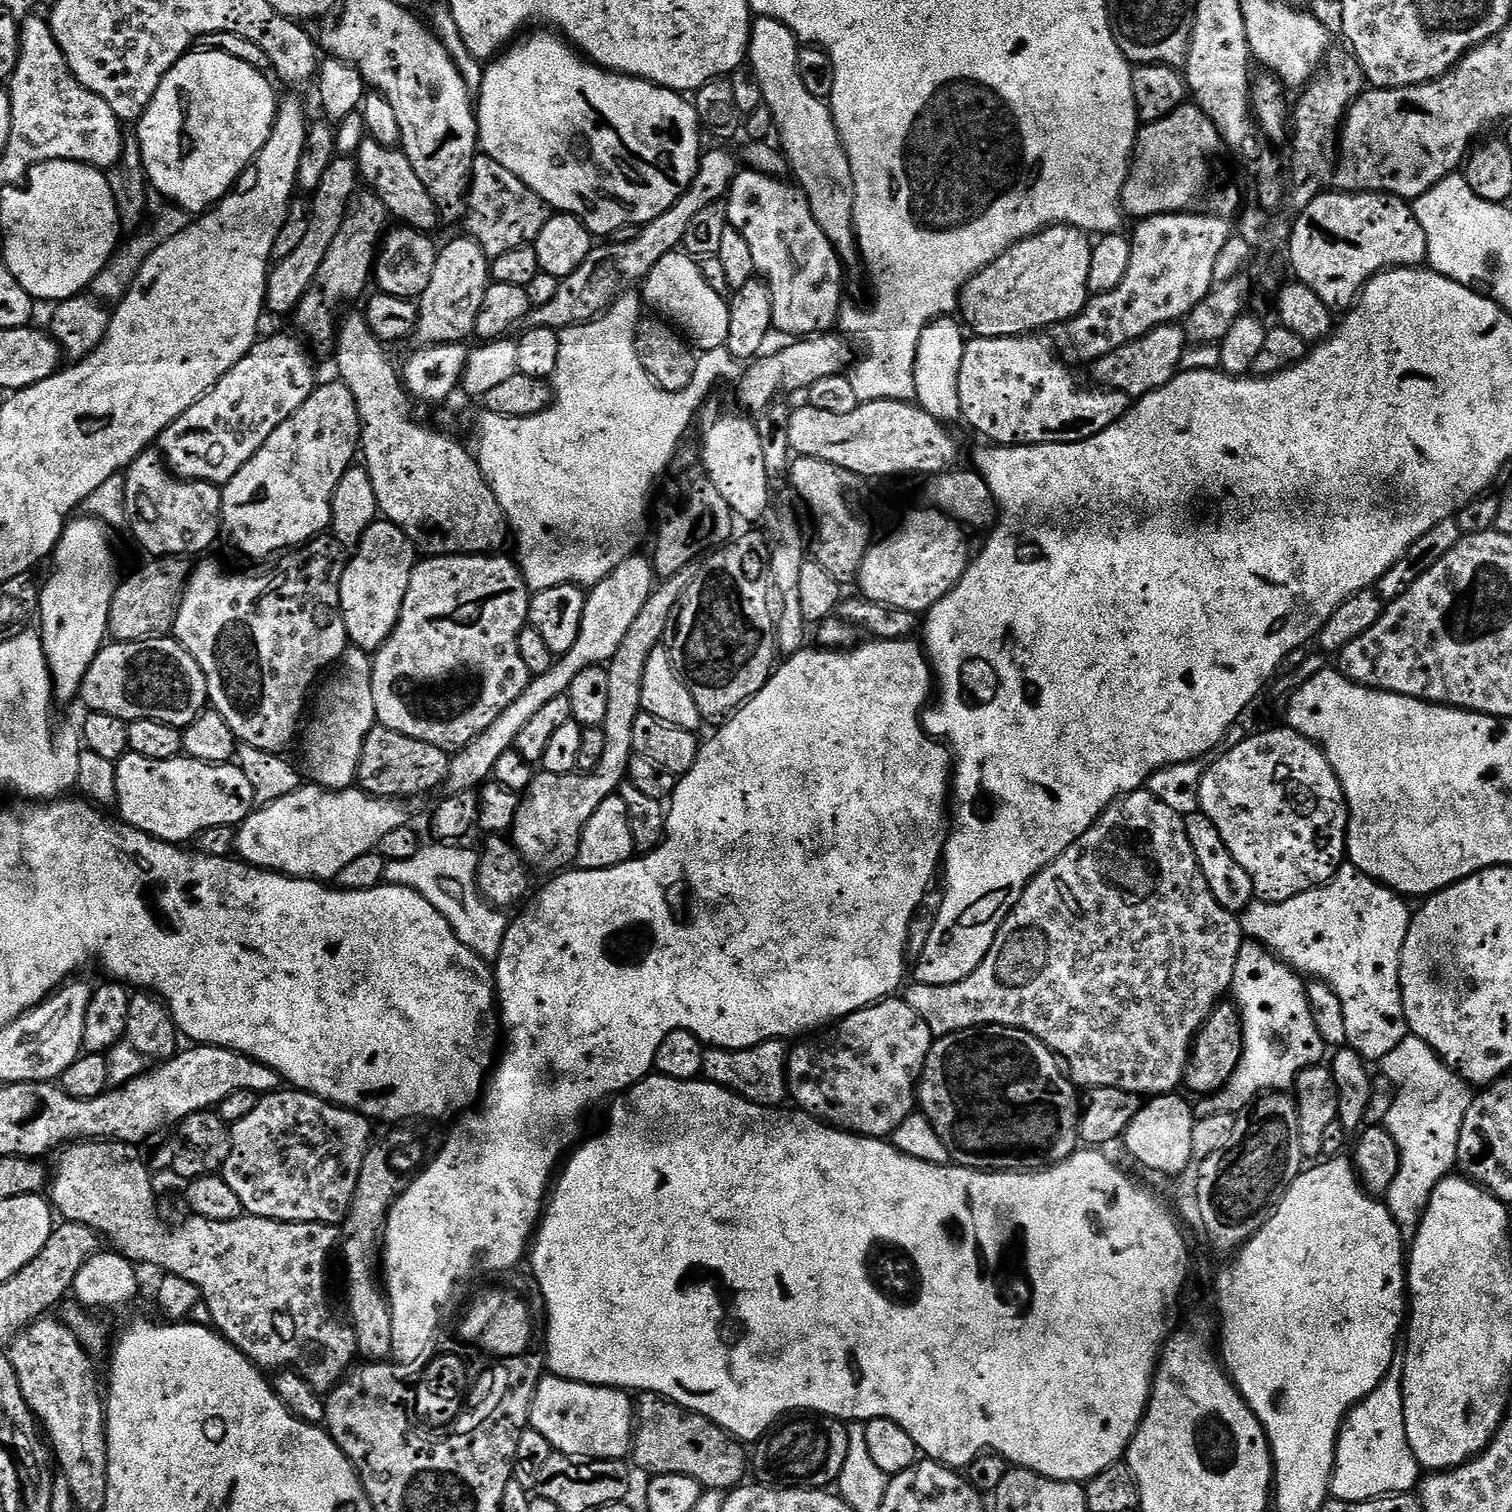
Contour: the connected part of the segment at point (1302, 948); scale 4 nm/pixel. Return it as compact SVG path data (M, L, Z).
M1351 862L1336 872L1336 877L1319 888L1311 888L1286 902L1266 904L1254 902L1239 913L1241 933L1249 941L1261 944L1272 955L1289 964L1301 977L1320 980L1329 984L1338 994L1342 1014L1346 1018L1347 1047L1369 1062L1381 1062L1402 1040L1409 1035L1404 1017L1404 999L1400 993L1400 959L1406 942L1413 913L1408 912L1405 897L1399 892L1371 880Z

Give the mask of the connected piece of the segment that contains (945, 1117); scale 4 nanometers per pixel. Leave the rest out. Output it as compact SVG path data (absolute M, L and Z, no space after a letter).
M1002 1025L970 1028L964 1032L951 1033L948 1036L933 1039L932 1049L924 1063L918 1085L919 1111L928 1119L932 1129L938 1134L938 1138L942 1138L942 1146L946 1146L949 1161L961 1168L977 1168L980 1172L1038 1172L1042 1168L1051 1168L1054 1164L1061 1164L1064 1160L1070 1159L1078 1150L1081 1107L1082 1100L1078 1095L1077 1085L1072 1083L1060 1057L1051 1048L1047 1048L1034 1034L1024 1032L1022 1029L1005 1028Z

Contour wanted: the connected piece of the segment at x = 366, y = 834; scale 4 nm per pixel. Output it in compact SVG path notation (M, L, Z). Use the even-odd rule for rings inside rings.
M301 786L246 817L234 845L243 863L293 878L332 882L354 858L377 851L388 834L409 823L403 803L395 799L370 796L356 786L343 790L311 787Z

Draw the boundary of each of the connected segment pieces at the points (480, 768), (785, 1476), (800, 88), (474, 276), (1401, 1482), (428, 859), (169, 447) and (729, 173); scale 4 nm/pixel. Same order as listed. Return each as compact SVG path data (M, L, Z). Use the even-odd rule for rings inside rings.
M633 554L626 558L609 576L602 578L602 582L591 585L584 602L582 622L574 646L563 652L552 663L550 670L546 670L546 674L531 677L526 690L522 690L522 694L518 694L518 698L514 698L514 702L510 702L510 706L506 706L506 710L502 710L502 714L494 718L494 726L487 728L449 759L446 781L449 793L479 789L491 777L498 758L502 758L506 750L516 747L518 734L522 734L522 729L529 724L530 718L534 718L534 714L538 714L538 710L542 710L542 706L548 705L554 698L568 695L570 682L574 682L574 678L578 678L582 670L599 668L610 663L618 646L622 646L622 638L626 638L634 618L638 618L642 606L646 606L646 598L650 598L654 587L651 559L647 555L640 555Z
M792 1414L769 1428L755 1448L756 1468L769 1485L824 1490L840 1479L842 1462L846 1462L848 1429L845 1421L834 1416Z
M768 16L753 19L747 59L750 61L750 71L762 86L762 98L770 110L778 136L780 132L778 144L784 159L788 161L791 175L796 175L795 183L808 204L814 222L818 222L837 256L844 262L855 261L858 245L852 227L852 172L844 143L840 141L836 124L832 121L831 107L825 101L814 98L798 74L800 49L796 35L782 22L771 20Z
M463 238L464 240L452 240L448 245L439 249L436 265L434 266L434 275L430 277L430 286L426 286L426 290L418 297L418 307L420 310L420 320L416 324L414 333L415 339L421 340L421 345L431 346L433 344L458 344L467 341L467 336L471 337L476 331L476 319L478 318L478 310L482 306L482 298L486 294L490 283L490 257L484 253L478 246L478 242L474 242L471 238Z
M1398 1350L1385 1380L1344 1417L1344 1427L1336 1439L1336 1465L1330 1489L1335 1499L1346 1502L1376 1500L1379 1496L1408 1494L1417 1487L1422 1469L1406 1438L1403 1382L1404 1354Z
M436 842L433 845L433 848L421 847L416 856L405 861L387 861L384 880L422 894L422 898L426 898L426 902L430 902L430 906L434 906L434 910L450 922L456 937L471 952L477 952L483 960L495 962L500 957L510 920L480 895L480 888L476 885L477 853L464 848L468 846L457 846L452 842Z
M295 335L266 336L257 339L256 345L201 400L194 402L190 410L160 434L158 448L172 475L181 480L204 480L217 486L228 484L230 478L262 450L266 438L270 438L270 434L274 434L274 430L278 430L278 426L282 426L282 422L286 422L286 418L290 418L290 414L294 414L317 388L318 379L308 357L309 349Z
M716 146L720 148L712 148L703 153L698 162L697 174L694 176L693 182L689 188L672 206L664 212L658 214L656 218L639 229L640 232L636 236L636 240L632 240L629 244L608 244L612 242L604 242L601 246L593 246L590 254L586 254L586 262L582 262L582 266L578 266L578 270L574 270L574 274L563 277L558 286L558 294L554 294L554 298L550 302L546 302L546 306L538 306L529 311L527 318L523 322L525 329L530 328L554 328L563 330L572 328L576 324L586 324L589 320L594 320L598 316L603 316L609 308L615 304L619 296L623 296L625 292L635 289L637 285L644 281L650 274L650 270L662 258L666 258L666 254L677 251L683 245L684 235L686 234L686 226L690 223L690 218L694 218L698 214L698 210L706 210L713 207L717 202L723 201L728 195L728 189L732 180L736 177L738 171L738 156L732 152L727 152L727 147Z

